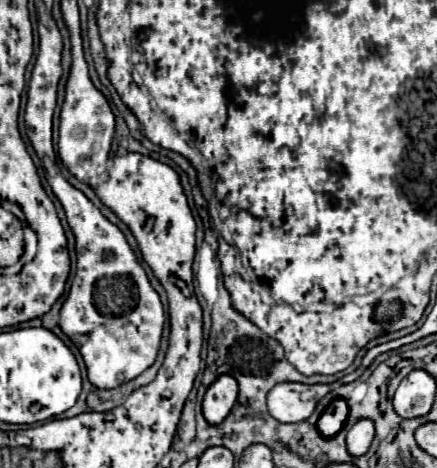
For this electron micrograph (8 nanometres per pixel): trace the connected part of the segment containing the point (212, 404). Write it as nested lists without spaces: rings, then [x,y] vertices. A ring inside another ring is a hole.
[[[221,375],[209,385],[203,399],[203,415],[211,425],[219,425],[237,399],[237,381],[231,375]]]

